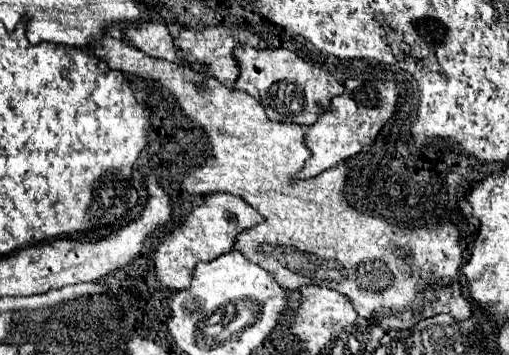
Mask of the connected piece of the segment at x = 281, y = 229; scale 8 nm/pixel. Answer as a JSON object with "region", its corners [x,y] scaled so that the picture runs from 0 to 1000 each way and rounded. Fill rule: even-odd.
{"region":[[[206,99],[194,121],[187,121],[183,149],[187,161],[202,155],[206,177],[218,194],[253,200],[257,211],[273,211],[281,223],[308,223],[340,262],[348,290],[360,301],[360,318],[383,352],[395,352],[403,363],[415,425],[403,459],[375,482],[371,504],[360,510],[360,532],[395,549],[450,538],[489,566],[489,577],[497,577],[521,611],[521,623],[497,645],[477,651],[466,668],[462,701],[477,707],[481,724],[497,730],[497,741],[528,758],[544,780],[552,808],[587,814],[595,803],[639,803],[662,814],[666,825],[690,837],[701,882],[721,899],[741,899],[741,910],[752,910],[760,932],[819,915],[827,899],[851,893],[859,882],[882,882],[894,899],[914,899],[929,887],[929,859],[906,831],[910,808],[902,792],[902,746],[910,707],[902,690],[902,639],[894,634],[894,623],[886,623],[882,611],[866,611],[859,634],[800,645],[768,634],[756,617],[729,611],[678,572],[678,521],[682,493],[690,482],[682,459],[666,459],[615,504],[580,510],[576,493],[595,482],[595,459],[611,442],[611,425],[599,403],[599,363],[580,346],[532,341],[501,273],[462,251],[446,251],[426,223],[407,223],[391,206],[379,206],[371,189],[301,166],[218,99]],[[395,228],[411,251],[407,262],[391,251]]]}

